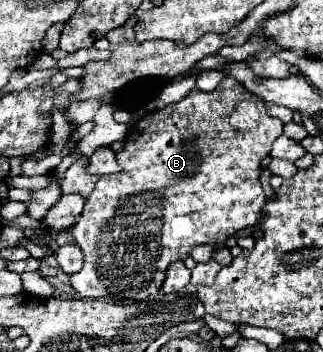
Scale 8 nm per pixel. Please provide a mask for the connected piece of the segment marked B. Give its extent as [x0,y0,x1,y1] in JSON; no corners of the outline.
[71,76,283,302]

